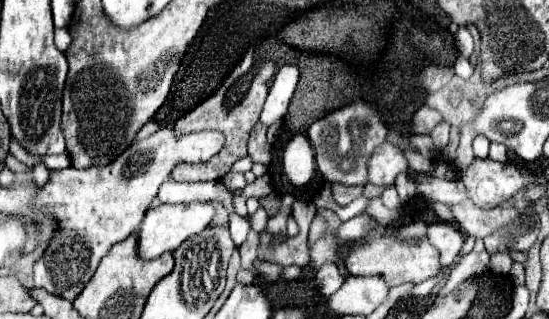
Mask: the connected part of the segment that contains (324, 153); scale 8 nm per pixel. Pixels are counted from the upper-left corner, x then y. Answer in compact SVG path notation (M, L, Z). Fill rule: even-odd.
M354 102L316 120L308 128L308 136L316 152L318 170L328 182L338 182L348 186L366 186L368 158L386 140L386 126L372 106L364 102Z

